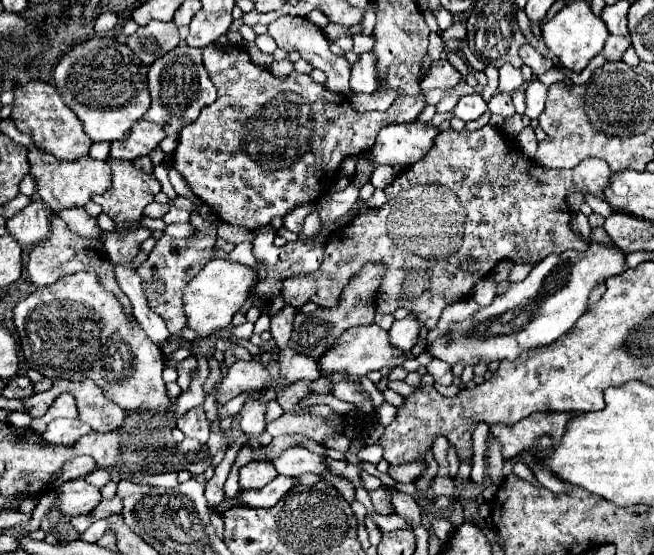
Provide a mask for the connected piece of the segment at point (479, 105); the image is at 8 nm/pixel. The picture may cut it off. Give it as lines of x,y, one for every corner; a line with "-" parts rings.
468,94
468,96
462,96
460,102
454,106
452,114
464,122
468,120
478,120
482,114
486,112
486,102
480,94

